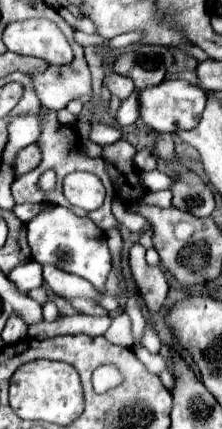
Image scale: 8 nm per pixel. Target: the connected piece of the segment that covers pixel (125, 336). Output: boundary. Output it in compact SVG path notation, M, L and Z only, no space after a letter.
M126 312L118 314L116 318L112 318L112 324L110 328L106 330L104 334L108 338L108 342L114 342L114 344L120 344L120 346L134 346L134 336L132 336L132 330L130 330L130 318Z

